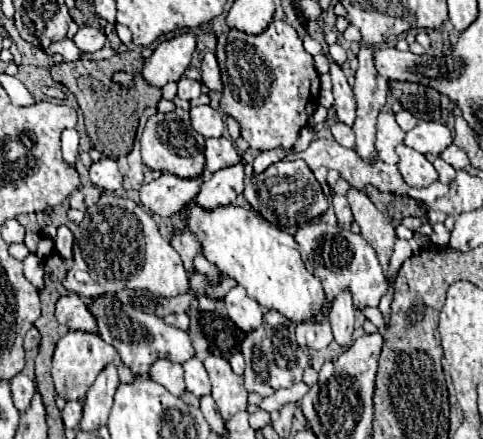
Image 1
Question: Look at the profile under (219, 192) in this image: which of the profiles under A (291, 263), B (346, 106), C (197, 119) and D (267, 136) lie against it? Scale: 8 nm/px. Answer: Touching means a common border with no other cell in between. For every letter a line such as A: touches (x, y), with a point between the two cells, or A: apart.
A: touches (213, 207)
B: apart
C: apart
D: apart

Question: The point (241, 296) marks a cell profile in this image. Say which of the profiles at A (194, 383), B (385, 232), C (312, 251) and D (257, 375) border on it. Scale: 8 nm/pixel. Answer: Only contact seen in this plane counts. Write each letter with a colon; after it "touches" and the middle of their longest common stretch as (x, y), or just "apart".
A: apart
B: apart
C: apart
D: touches (257, 325)

